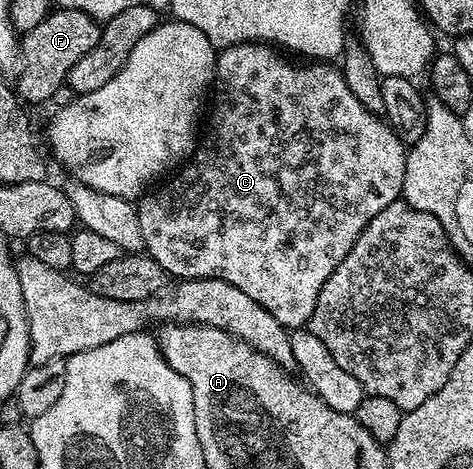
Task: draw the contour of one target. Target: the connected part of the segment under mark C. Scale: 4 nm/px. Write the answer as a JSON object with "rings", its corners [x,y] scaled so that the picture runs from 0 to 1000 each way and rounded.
{"rings":[[[512,90],[461,109],[446,181],[450,241],[442,247],[442,275],[436,281],[431,275],[397,348],[357,380],[368,384],[351,382],[332,397],[342,401],[326,399],[309,407],[288,429],[285,441],[294,465],[294,490],[302,490],[307,537],[319,550],[328,550],[336,567],[345,567],[351,591],[374,597],[446,593],[488,601],[488,610],[514,618],[514,627],[524,627],[537,644],[548,644],[548,652],[556,652],[556,661],[564,661],[564,670],[573,670],[573,678],[590,684],[600,699],[626,704],[651,693],[666,661],[666,644],[674,635],[674,618],[683,618],[683,601],[691,601],[691,593],[708,584],[708,567],[717,567],[717,559],[734,550],[742,525],[751,525],[776,473],[784,473],[784,465],[793,465],[801,448],[818,448],[827,431],[850,424],[860,316],[808,249],[784,243],[784,235],[776,235],[776,226],[767,226],[767,217],[759,217],[759,209],[751,209],[751,200],[734,192],[734,175],[719,143],[696,132],[617,136],[615,130],[600,128],[592,115],[596,117],[569,90]]]}

